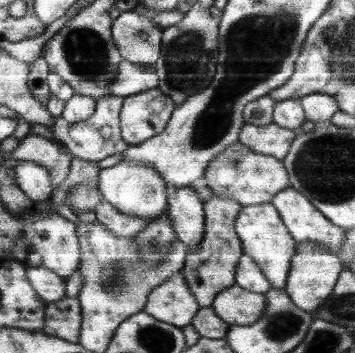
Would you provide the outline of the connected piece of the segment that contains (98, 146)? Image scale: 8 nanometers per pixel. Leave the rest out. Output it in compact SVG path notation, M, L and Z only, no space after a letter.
M109 96L96 103L96 110L87 121L75 124L68 123L61 115L54 118L50 128L54 138L68 149L72 156L79 158L100 161L107 156L123 153L129 143L125 142L121 134L121 109L123 108L124 97Z

